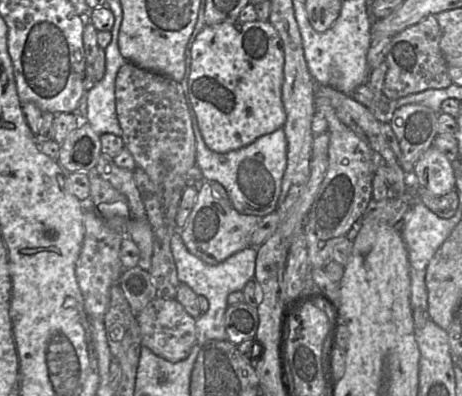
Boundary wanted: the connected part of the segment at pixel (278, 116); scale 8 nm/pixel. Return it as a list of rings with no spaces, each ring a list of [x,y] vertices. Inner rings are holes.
[[[241,20],[227,21],[218,25],[205,25],[201,32],[195,38],[191,47],[191,66],[188,78],[188,91],[191,104],[197,117],[198,126],[207,147],[217,153],[227,153],[240,149],[258,138],[272,133],[277,129],[283,128],[286,122],[286,112],[282,102],[282,85],[284,81],[284,62],[285,55],[283,51],[283,42],[276,29],[270,22],[262,22],[259,20],[253,22],[243,22]]]

